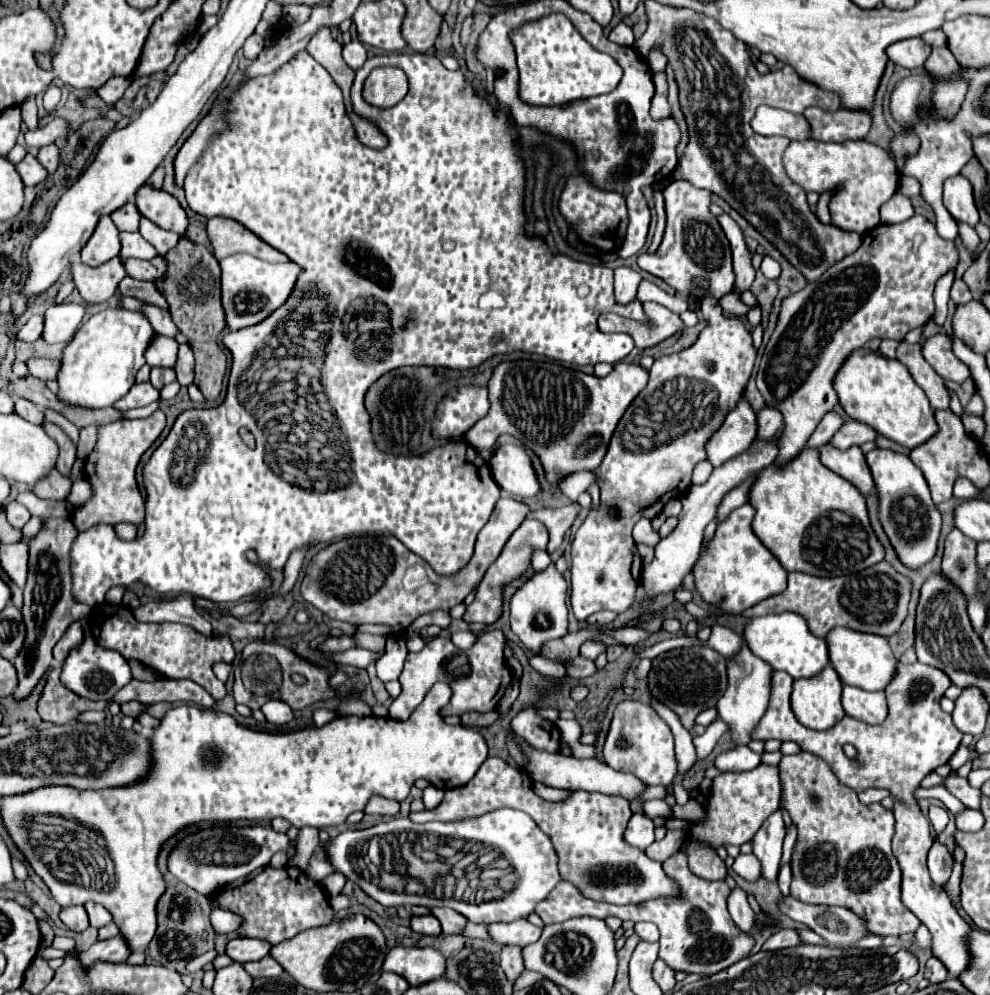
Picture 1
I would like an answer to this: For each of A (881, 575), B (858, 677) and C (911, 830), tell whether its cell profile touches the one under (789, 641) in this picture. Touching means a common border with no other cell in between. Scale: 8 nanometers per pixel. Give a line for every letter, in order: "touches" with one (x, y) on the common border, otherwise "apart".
A: touches (799, 615)
B: touches (827, 650)
C: touches (785, 672)

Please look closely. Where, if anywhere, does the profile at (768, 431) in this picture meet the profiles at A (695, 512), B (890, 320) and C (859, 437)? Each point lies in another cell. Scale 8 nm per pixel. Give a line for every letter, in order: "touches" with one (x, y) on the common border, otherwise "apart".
A: touches (766, 439)
B: touches (782, 416)
C: apart

